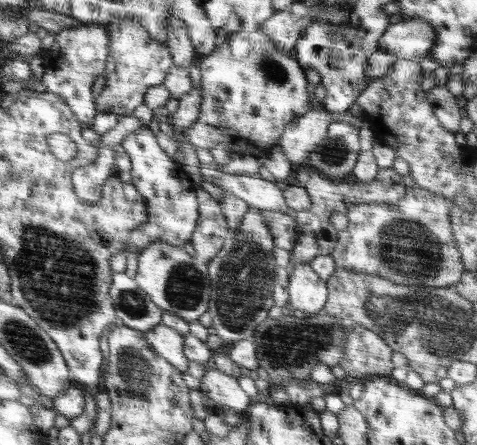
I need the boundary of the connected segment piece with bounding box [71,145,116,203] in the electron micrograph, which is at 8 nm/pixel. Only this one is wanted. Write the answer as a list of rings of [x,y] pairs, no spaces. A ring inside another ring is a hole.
[[[98,146],[98,158],[72,172],[71,182],[76,196],[85,202],[94,203],[101,200],[105,181],[115,177],[115,161],[112,147]]]

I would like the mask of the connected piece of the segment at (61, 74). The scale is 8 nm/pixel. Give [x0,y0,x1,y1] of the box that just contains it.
[42,24,112,126]

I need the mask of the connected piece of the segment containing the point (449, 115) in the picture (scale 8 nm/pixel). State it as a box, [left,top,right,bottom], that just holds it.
[427,86,461,133]

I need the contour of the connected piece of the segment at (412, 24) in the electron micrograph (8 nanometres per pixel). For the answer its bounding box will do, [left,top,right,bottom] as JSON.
[378,17,436,62]

